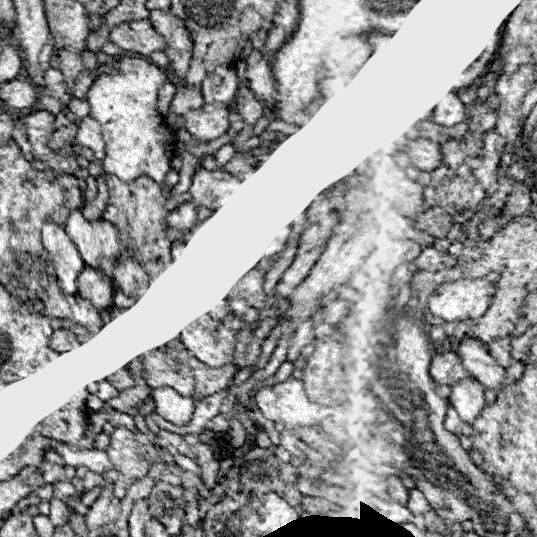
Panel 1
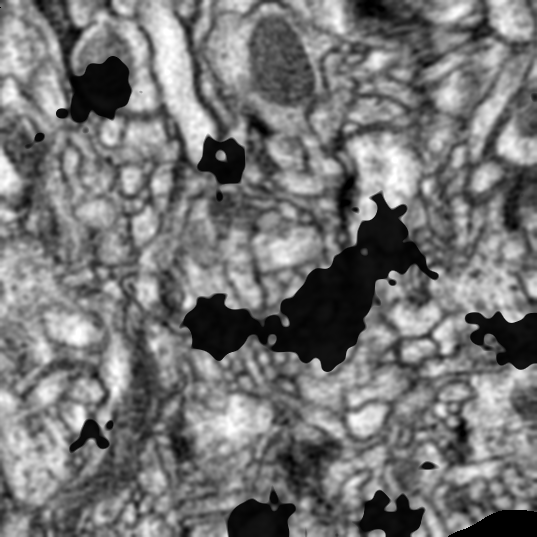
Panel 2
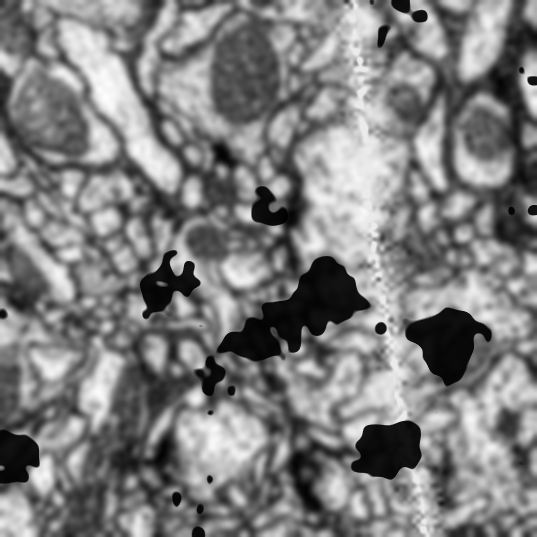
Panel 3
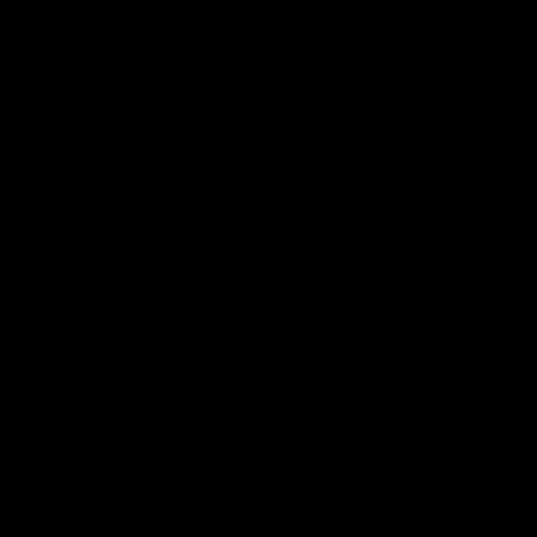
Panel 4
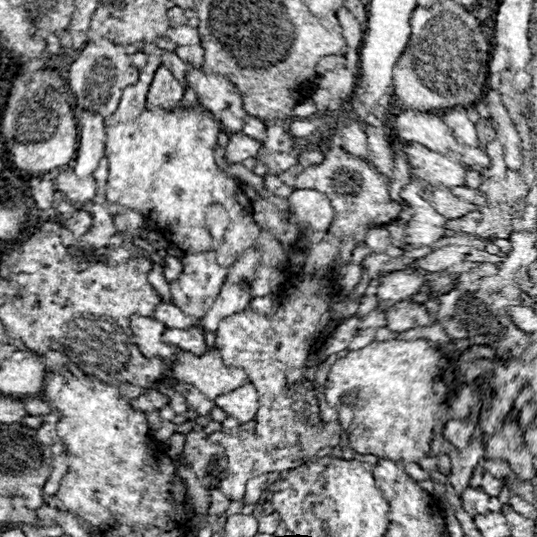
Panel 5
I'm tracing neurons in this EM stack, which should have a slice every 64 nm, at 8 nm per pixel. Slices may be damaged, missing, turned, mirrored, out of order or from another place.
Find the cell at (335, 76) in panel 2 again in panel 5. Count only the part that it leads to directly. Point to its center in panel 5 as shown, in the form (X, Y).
(195, 57)

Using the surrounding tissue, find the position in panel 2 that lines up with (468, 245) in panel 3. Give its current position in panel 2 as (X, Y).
(481, 228)

